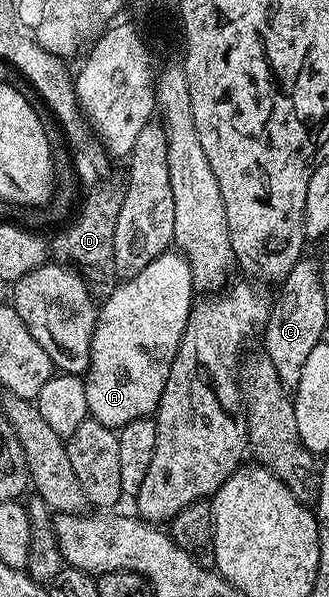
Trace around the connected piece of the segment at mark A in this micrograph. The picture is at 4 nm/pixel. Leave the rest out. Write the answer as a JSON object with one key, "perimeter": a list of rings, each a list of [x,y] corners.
{"perimeter":[[[177,249],[166,250],[160,257],[156,257],[156,261],[152,261],[152,265],[147,265],[140,273],[136,273],[136,277],[123,279],[115,286],[113,293],[104,300],[98,312],[98,320],[94,326],[94,336],[92,337],[92,349],[90,350],[90,368],[84,373],[90,415],[93,418],[99,419],[105,427],[120,429],[132,421],[145,419],[157,412],[158,402],[164,393],[164,385],[168,385],[168,369],[172,369],[172,361],[176,357],[176,349],[180,349],[180,341],[186,332],[186,322],[190,316],[190,308],[195,299],[196,288],[192,281],[192,269],[188,265],[186,256]]]}

